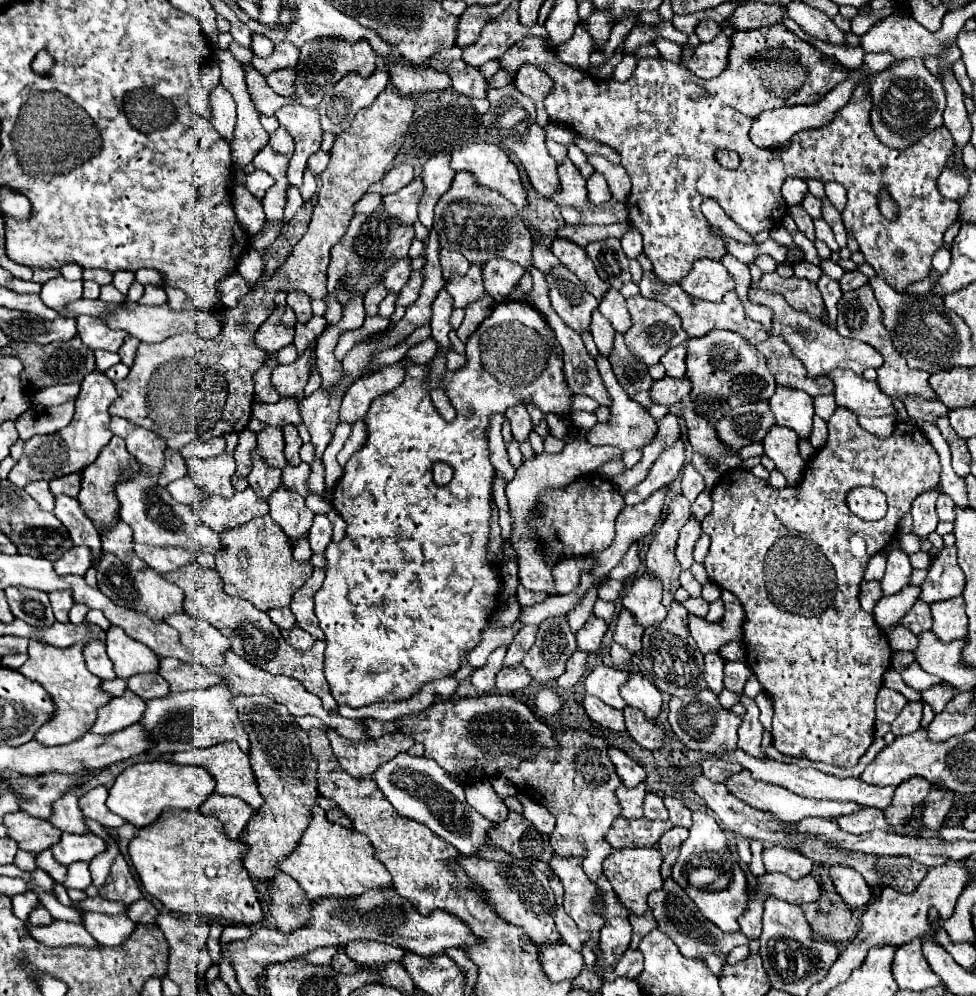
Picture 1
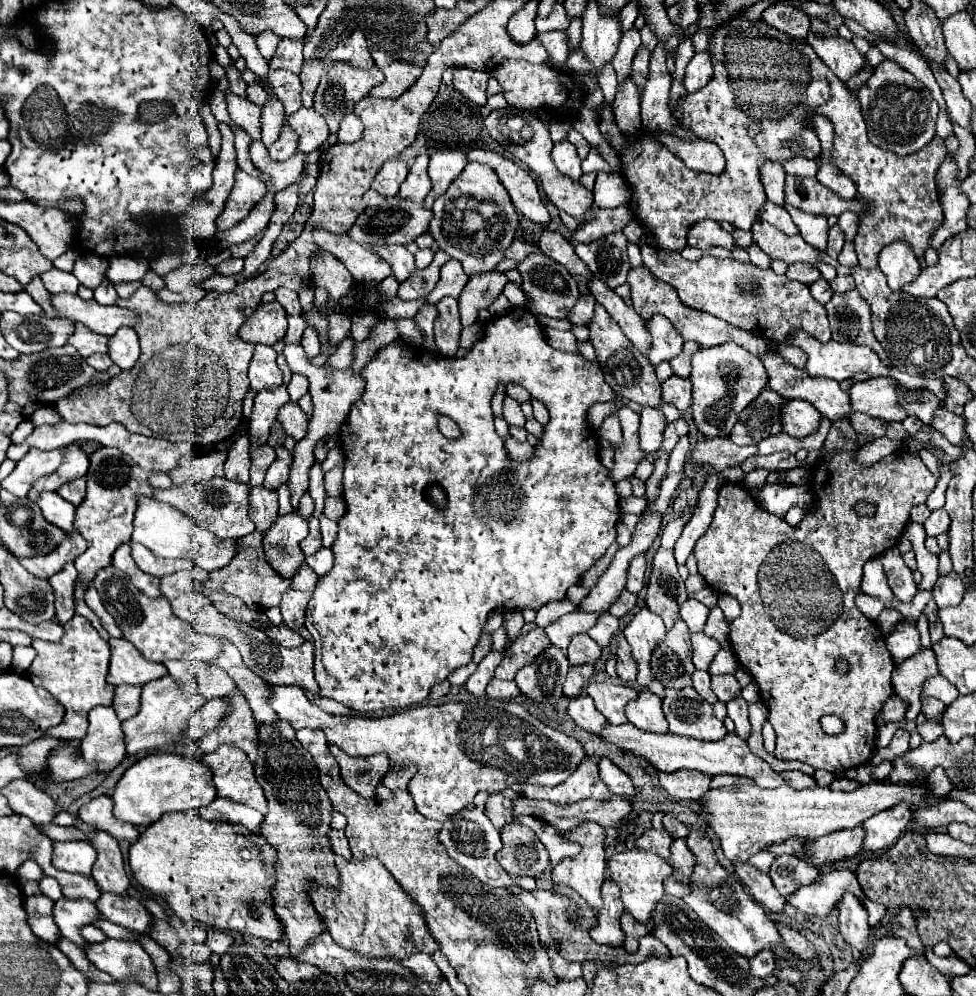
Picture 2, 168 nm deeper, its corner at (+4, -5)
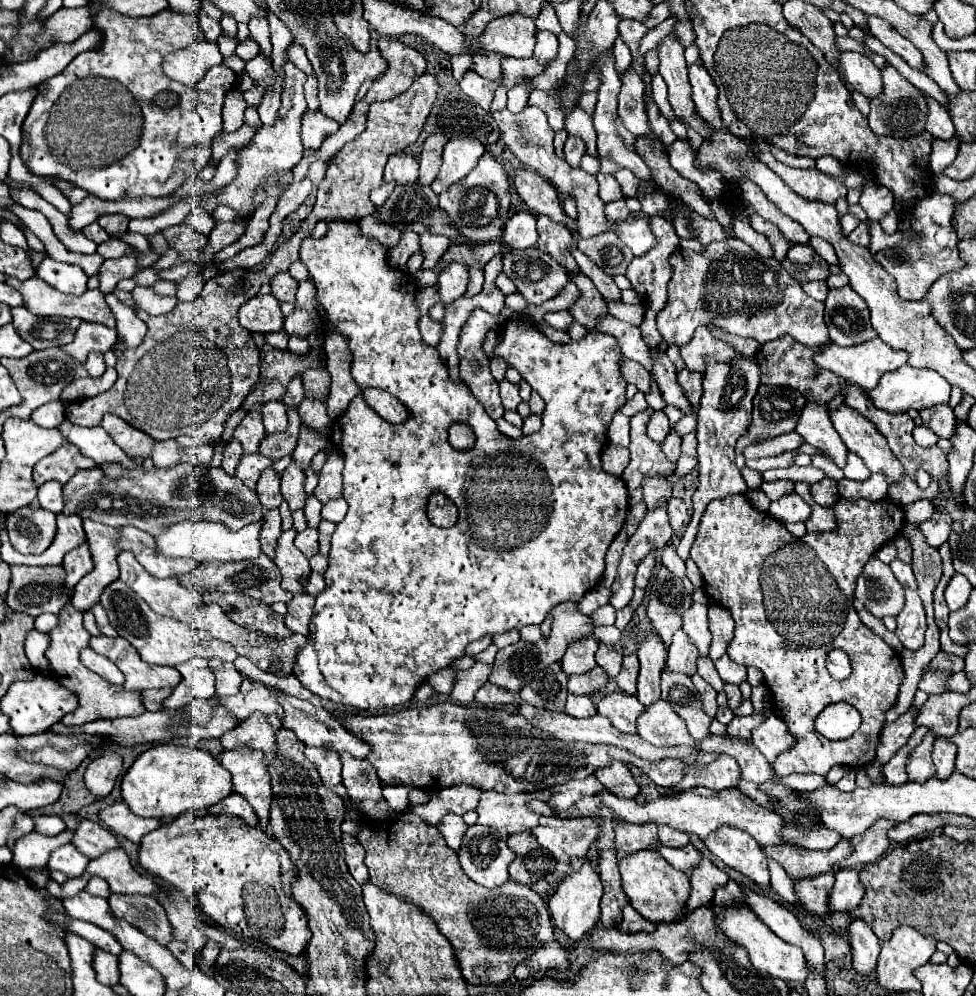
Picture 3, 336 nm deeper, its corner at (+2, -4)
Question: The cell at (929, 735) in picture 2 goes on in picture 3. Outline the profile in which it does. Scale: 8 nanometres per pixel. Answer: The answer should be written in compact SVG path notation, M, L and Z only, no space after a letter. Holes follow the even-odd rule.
M928 732L920 746L912 750L906 762L906 772L910 782L926 782L934 776L934 762L932 762L932 746L934 746L936 734Z

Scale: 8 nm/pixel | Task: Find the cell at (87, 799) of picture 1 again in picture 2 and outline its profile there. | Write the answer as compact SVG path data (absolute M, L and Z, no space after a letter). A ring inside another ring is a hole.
M98 797L86 805L80 807L80 819L96 829L102 829L106 833L110 833L114 839L128 839L128 841L136 841L138 839L138 829L136 825L124 823L120 819L114 817L112 813L112 799L110 797Z

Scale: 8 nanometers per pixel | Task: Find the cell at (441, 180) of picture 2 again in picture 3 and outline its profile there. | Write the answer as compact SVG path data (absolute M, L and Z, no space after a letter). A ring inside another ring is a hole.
M470 138L448 140L442 154L442 166L438 178L432 182L432 190L436 194L446 192L452 184L462 180L478 162L478 158L486 152L484 144Z

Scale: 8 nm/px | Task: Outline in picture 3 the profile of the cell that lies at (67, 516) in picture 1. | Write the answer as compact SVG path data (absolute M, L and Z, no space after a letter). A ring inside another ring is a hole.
M46 482L38 488L38 502L42 508L54 512L54 514L60 514L62 508L64 508L64 502L62 502L62 484L58 482Z

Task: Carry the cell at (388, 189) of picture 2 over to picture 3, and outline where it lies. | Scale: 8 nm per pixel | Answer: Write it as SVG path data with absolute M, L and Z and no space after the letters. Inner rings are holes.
M392 154L384 168L384 180L398 186L410 184L418 178L418 162L410 154Z

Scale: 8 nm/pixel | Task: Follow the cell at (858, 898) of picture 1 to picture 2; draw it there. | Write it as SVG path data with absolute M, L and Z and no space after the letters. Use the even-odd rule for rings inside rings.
M846 893L838 905L838 911L840 911L840 933L844 941L854 949L858 949L862 955L866 955L870 943L870 925L866 909L852 893Z

